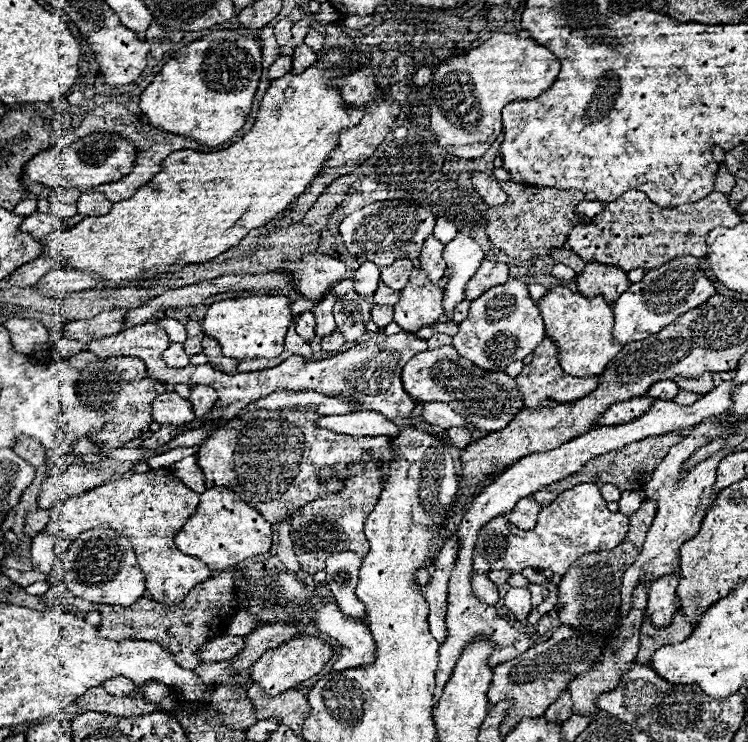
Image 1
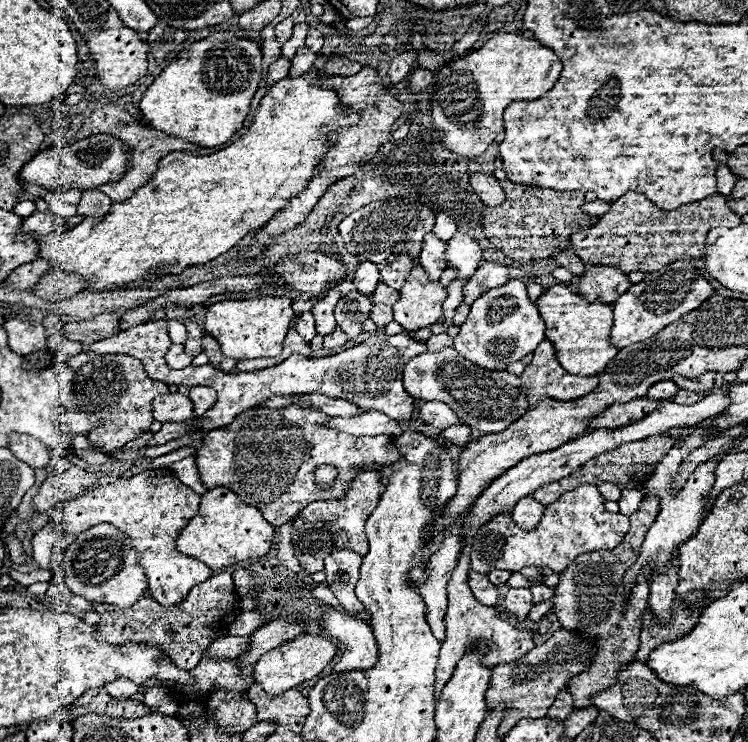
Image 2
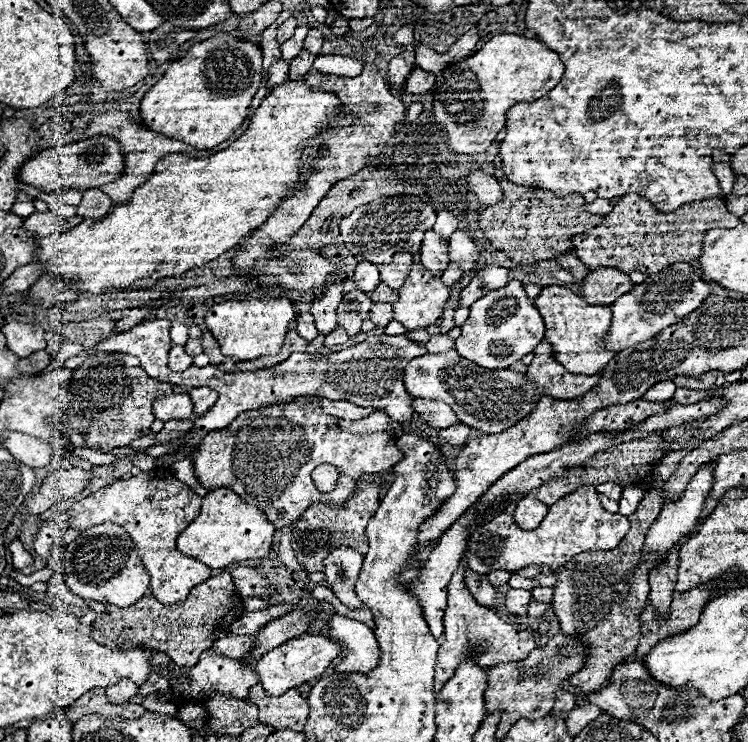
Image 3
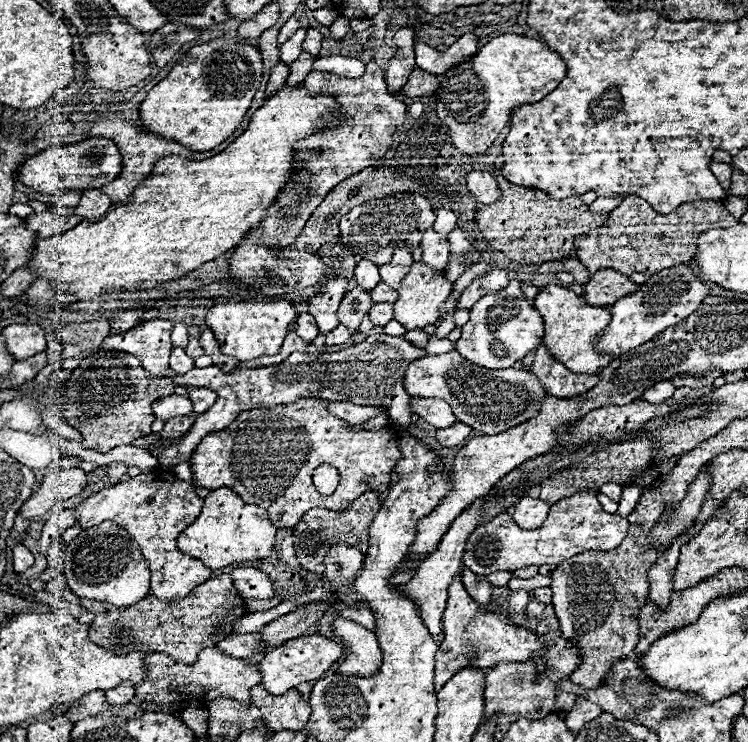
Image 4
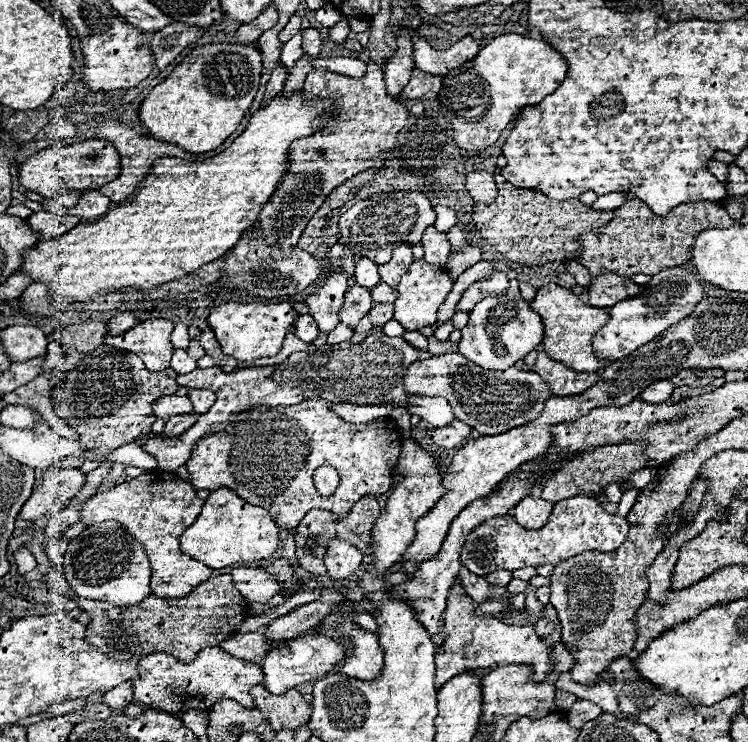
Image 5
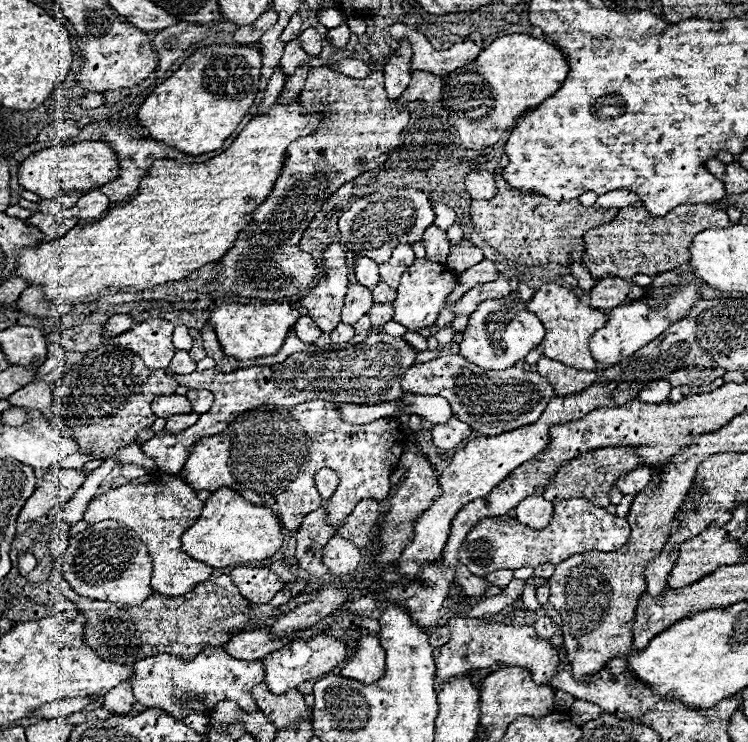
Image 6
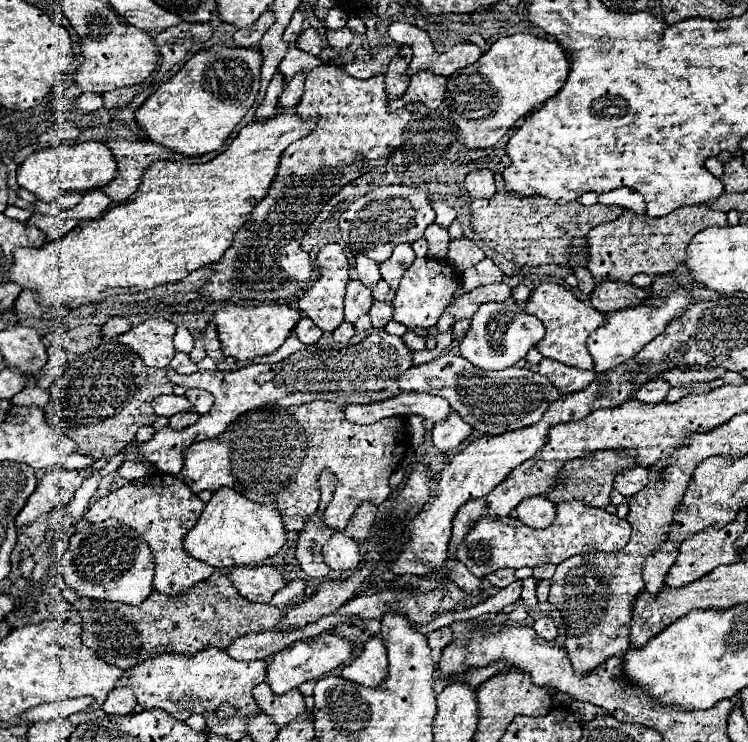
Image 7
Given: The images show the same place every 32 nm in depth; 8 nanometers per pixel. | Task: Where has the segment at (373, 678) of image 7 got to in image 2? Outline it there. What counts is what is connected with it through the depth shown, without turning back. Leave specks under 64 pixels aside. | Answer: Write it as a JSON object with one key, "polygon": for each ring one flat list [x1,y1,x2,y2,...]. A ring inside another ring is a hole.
{"polygon":[[334,608,326,610,322,618,322,628,328,630,330,636,340,640,346,648,342,652,340,662,336,664,334,672,352,672,352,670,368,670,376,666,378,660,378,646,370,626,362,620,344,616]]}

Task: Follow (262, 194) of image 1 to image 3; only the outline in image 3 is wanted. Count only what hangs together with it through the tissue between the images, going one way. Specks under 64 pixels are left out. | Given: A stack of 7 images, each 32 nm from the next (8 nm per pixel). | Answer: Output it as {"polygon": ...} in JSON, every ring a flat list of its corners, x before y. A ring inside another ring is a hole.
{"polygon":[[300,80,300,82,284,82,280,86,276,86,260,104,260,108,254,112,252,116,252,122,248,126,248,130,236,140,232,142,226,150,220,150,218,154,210,156,210,158,202,158,202,160,196,160,196,158,186,158,186,156,180,156,180,154,170,154,170,156,164,156,162,160,158,160,156,168,154,168,154,174,140,186,134,190,132,198,124,204,114,204,112,210,104,216,104,218,84,218,76,228,68,230,68,232,62,232,62,234,54,234,50,238,38,238,36,244,38,244,38,264,42,264,46,270,42,274,48,274,48,276,54,276,54,278,60,278,60,280,74,280,78,284,76,292,84,298,90,298,94,294,104,294,104,292,116,292,116,290,136,290,136,288,142,288,144,284,154,284,158,280,164,280,168,276,180,276,184,272,188,272,188,268,200,268,200,264,206,264,210,260,214,260,216,256,228,252,230,248,234,248,236,244,240,244,240,240,252,230,252,228,258,228,262,222,266,222,266,218,270,216,272,208,276,208,276,204,280,204,280,198,284,198,286,194,290,194,292,190,296,190,300,186,300,176,302,174,308,174,310,172,310,162,312,162,312,156,316,156,322,148,300,148,300,142,312,138,312,136,318,136,330,128,336,128,336,126,346,126,346,124,352,124,354,116,346,114,342,104,338,102,338,98,330,92,314,92,314,90,308,90,306,82]]}

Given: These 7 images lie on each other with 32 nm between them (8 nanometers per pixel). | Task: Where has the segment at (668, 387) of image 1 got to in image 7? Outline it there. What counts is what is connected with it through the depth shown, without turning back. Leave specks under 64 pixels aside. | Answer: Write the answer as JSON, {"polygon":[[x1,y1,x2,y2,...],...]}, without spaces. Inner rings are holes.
{"polygon":[[656,378,656,380,648,380,648,384,636,390,632,398,638,402,664,402,668,390,670,390,670,384,662,378]]}

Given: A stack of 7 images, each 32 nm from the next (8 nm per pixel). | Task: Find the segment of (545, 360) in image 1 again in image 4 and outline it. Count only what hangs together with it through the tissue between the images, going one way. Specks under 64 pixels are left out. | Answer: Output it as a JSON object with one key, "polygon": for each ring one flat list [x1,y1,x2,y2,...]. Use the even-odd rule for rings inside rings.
{"polygon":[[546,346,536,348,536,358,534,358,530,372,534,372,540,378,540,382,548,388,546,392,550,396,556,396,556,398,578,396,580,392,588,392,588,388,592,388,598,382,596,374,574,374,574,372,570,372,564,364,556,362,548,354]]}

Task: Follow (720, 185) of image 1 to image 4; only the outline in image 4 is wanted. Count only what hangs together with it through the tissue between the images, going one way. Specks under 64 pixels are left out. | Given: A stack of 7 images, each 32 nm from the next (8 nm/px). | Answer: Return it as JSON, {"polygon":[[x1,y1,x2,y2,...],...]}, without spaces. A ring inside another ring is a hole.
{"polygon":[[712,162,712,164,710,164,710,170,712,170,712,174,720,180,722,188,724,188,724,190,730,190,730,174,732,174,732,166,730,166,730,164]]}

